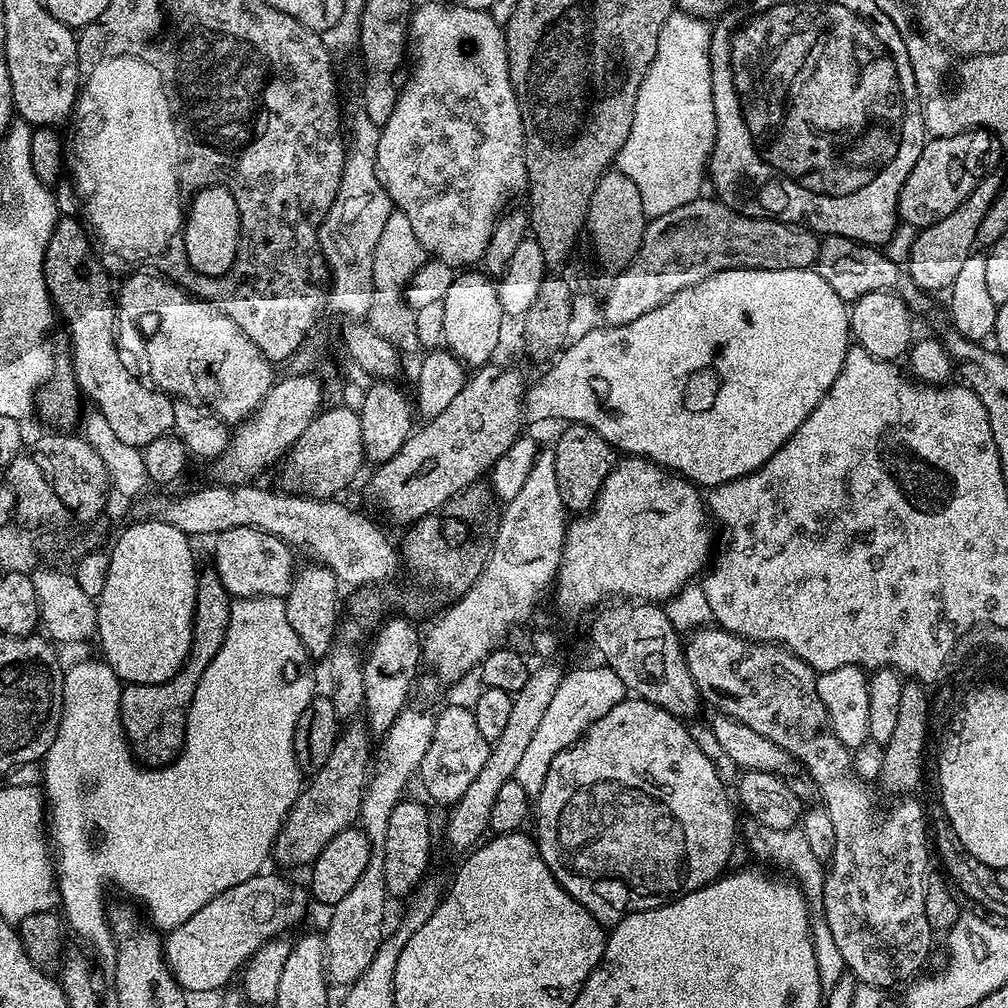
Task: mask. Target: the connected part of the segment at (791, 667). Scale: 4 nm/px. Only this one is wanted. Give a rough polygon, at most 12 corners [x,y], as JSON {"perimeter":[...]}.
{"perimeter":[[719,626],[685,655],[701,697],[777,744],[828,711],[817,672]]}

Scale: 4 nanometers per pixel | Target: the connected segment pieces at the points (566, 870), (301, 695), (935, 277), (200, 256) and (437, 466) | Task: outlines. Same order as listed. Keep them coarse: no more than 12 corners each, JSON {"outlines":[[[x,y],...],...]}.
{"outlines":[[[626,698],[550,766],[534,839],[605,926],[705,888],[738,816]],[[278,596],[233,603],[184,746],[142,766],[103,659],[44,756],[67,923],[108,880],[171,930],[261,875],[317,691]],[[983,176],[917,231],[906,267],[922,292],[951,288],[977,247],[1001,177]],[[202,190],[182,228],[189,269],[228,272],[240,244],[237,200]],[[484,366],[377,467],[408,526],[520,439],[526,380]]]}

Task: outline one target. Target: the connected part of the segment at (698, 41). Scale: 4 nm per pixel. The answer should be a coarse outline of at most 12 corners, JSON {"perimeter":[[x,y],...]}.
{"perimeter":[[713,25],[658,33],[615,171],[645,217],[701,199]]}

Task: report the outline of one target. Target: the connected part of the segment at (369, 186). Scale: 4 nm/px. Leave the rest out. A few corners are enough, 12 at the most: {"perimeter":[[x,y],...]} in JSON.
{"perimeter":[[356,109],[320,224],[329,307],[373,304],[374,251],[394,210],[376,176],[381,127]]}

